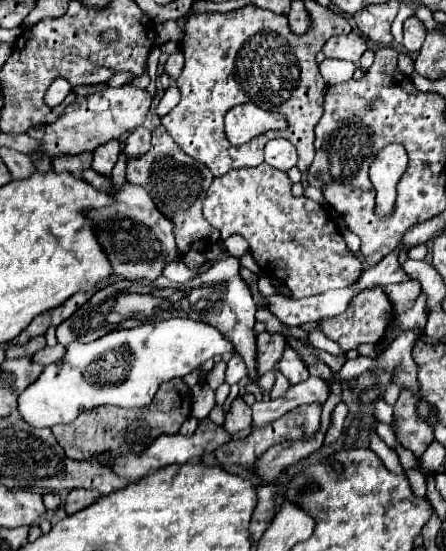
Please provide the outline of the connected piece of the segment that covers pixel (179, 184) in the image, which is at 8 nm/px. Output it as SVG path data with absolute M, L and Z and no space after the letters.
M162 125L152 131L150 151L144 157L128 159L126 179L132 185L144 187L148 195L152 195L156 209L174 223L174 239L180 257L184 257L188 251L206 253L220 239L218 229L208 225L202 215L202 201L214 175L202 163L192 161L192 157L188 157L186 153L180 153L180 149L176 149L176 143L168 137Z

